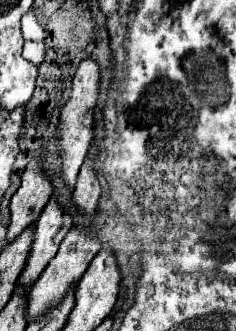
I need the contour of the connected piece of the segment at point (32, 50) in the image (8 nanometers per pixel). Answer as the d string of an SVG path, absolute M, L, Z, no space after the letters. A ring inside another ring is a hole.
M25 42L23 48L23 56L33 62L35 66L39 66L45 60L45 44L43 42Z

